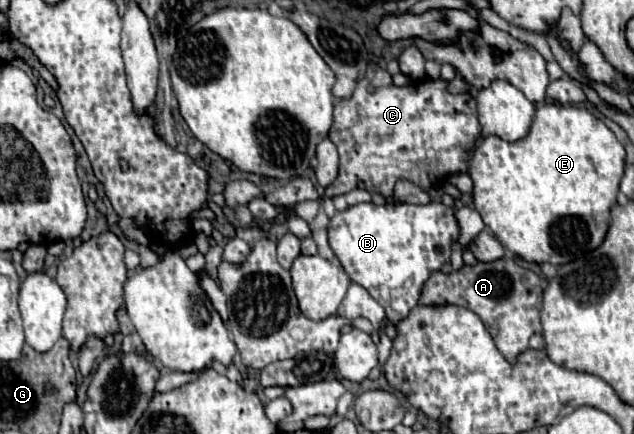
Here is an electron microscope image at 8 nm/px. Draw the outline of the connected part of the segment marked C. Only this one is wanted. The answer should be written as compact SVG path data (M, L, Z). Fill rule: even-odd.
M371 63L365 77L357 83L353 97L339 101L335 107L329 139L339 149L339 177L325 189L325 197L343 195L359 183L363 183L369 193L391 197L397 179L409 179L421 189L429 189L451 173L465 173L469 167L469 149L481 137L481 125L477 119L475 99L467 91L451 95L447 87L449 83L443 79L427 79L405 87L395 87L391 75L377 63ZM369 83L375 85L375 93L367 91Z

